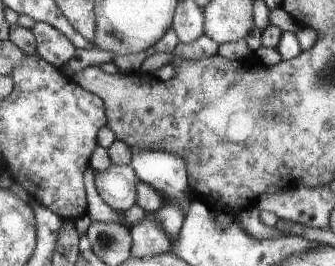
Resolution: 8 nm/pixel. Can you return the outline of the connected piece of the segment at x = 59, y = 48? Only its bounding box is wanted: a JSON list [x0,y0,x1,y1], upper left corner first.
[31,22,77,68]

